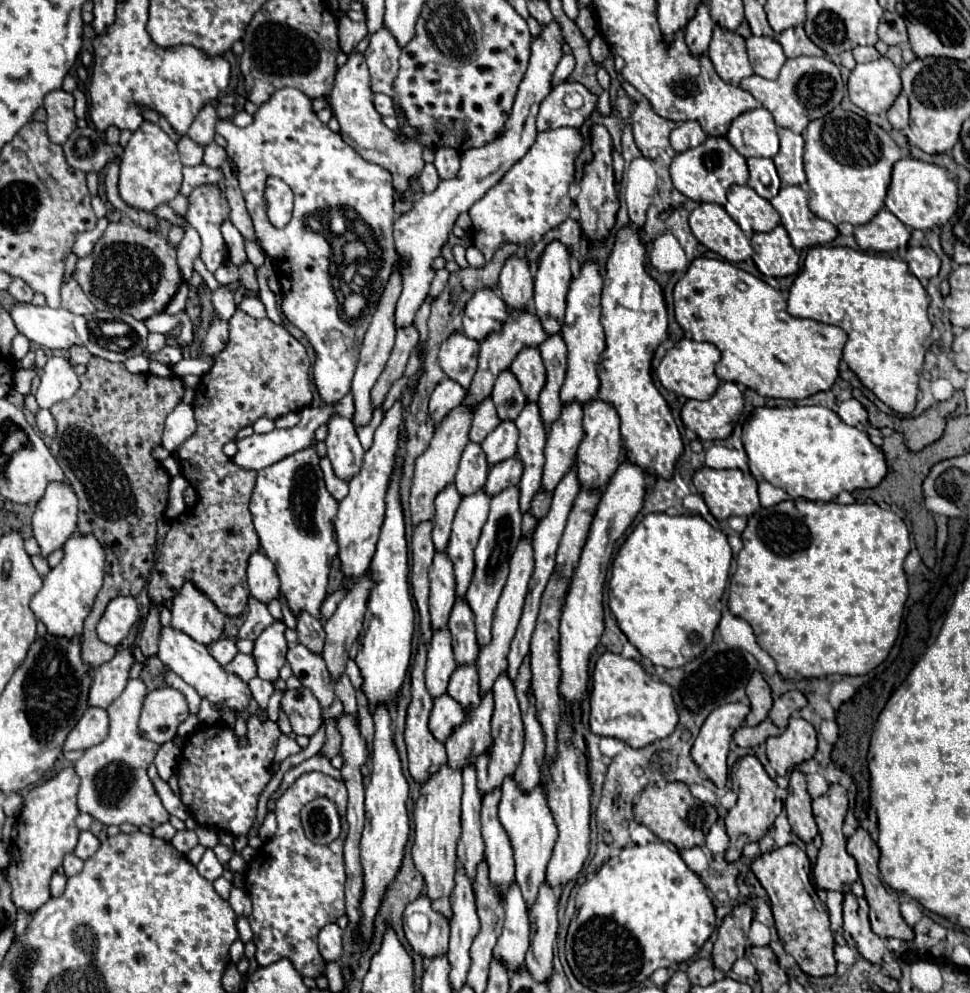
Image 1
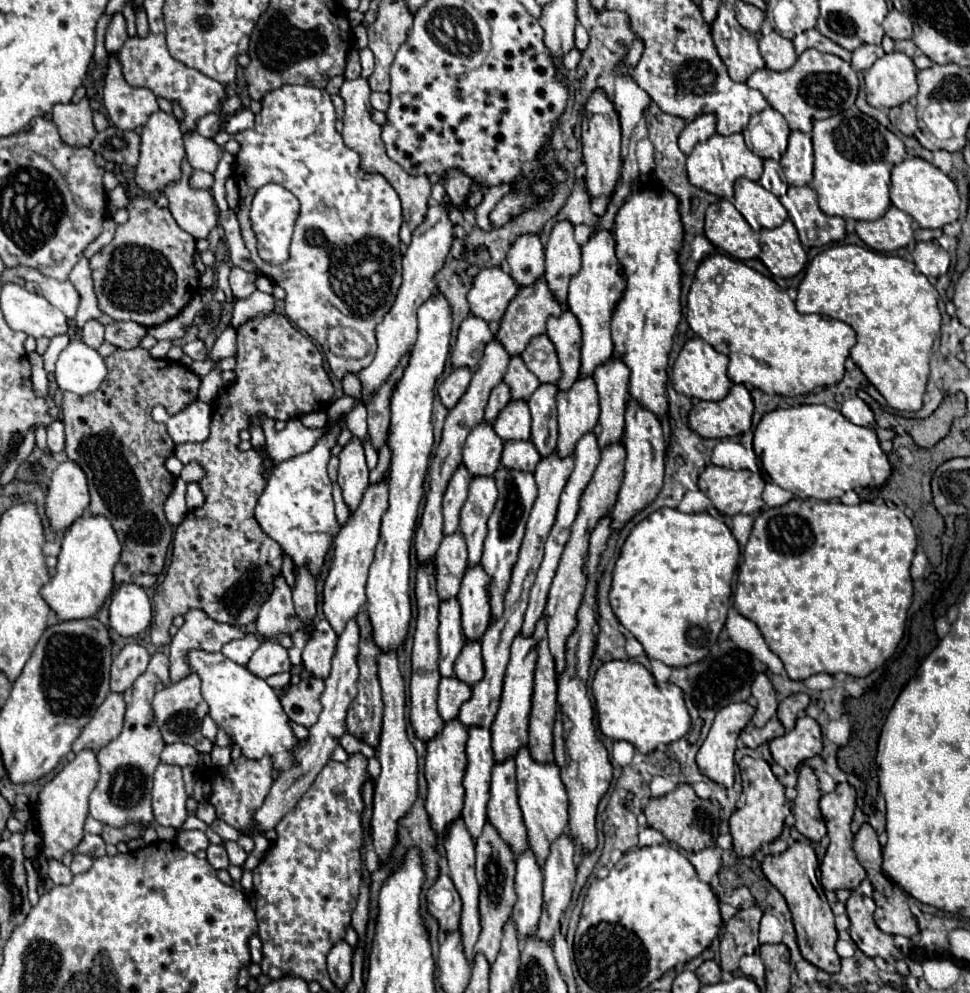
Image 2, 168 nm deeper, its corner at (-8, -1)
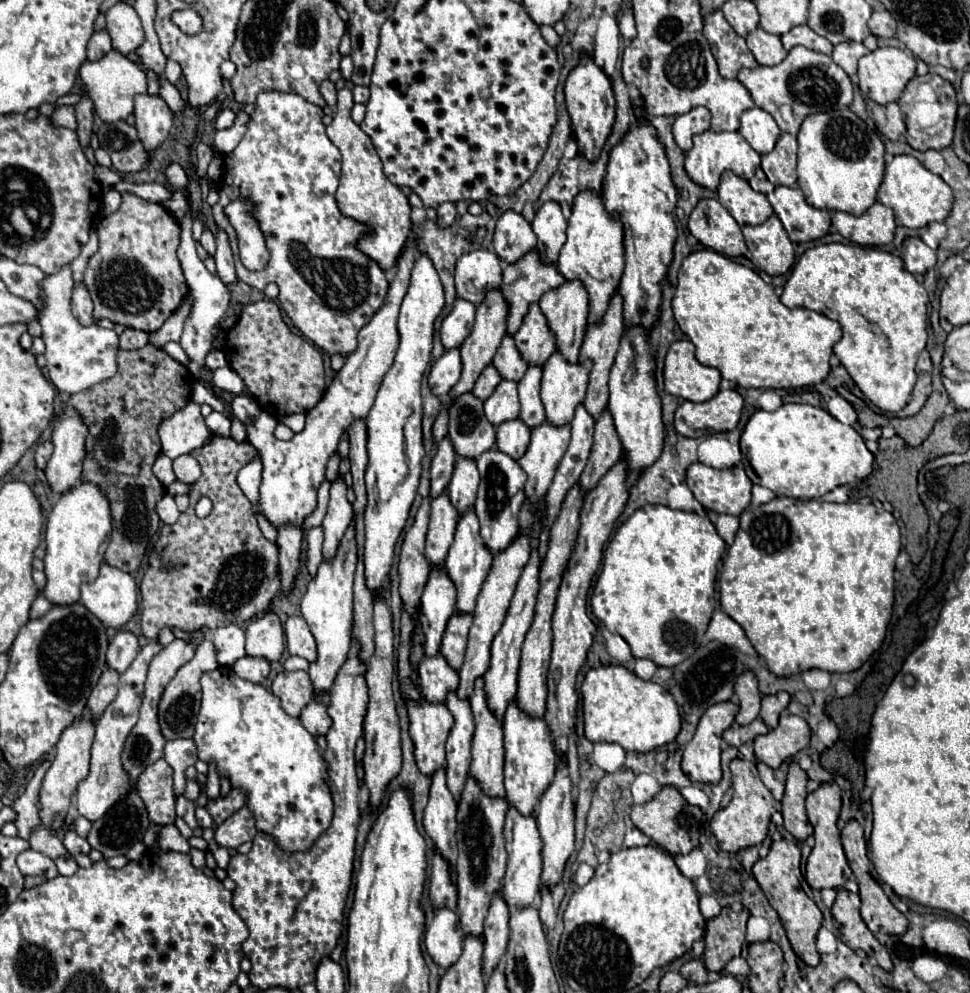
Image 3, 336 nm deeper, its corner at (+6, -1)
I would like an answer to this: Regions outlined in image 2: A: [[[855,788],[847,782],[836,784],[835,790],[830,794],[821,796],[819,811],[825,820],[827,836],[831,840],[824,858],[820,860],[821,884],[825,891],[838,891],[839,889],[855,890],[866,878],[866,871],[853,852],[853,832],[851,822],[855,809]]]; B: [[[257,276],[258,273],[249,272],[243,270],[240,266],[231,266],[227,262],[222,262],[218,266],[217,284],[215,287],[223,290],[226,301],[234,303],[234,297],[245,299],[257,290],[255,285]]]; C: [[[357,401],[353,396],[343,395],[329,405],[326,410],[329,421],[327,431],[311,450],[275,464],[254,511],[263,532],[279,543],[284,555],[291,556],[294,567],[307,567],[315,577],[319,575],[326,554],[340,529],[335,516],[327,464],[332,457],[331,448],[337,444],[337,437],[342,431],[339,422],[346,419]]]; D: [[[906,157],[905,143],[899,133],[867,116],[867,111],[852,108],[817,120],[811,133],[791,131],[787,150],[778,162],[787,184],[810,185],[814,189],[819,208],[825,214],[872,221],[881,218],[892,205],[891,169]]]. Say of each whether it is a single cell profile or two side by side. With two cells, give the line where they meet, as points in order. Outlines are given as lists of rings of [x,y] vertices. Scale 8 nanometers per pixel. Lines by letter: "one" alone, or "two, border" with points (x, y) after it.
A: one
B: two, border (232, 266), (228, 275), (228, 283), (233, 297)
C: one
D: two, border (810, 133), (813, 152), (812, 179), (810, 184)

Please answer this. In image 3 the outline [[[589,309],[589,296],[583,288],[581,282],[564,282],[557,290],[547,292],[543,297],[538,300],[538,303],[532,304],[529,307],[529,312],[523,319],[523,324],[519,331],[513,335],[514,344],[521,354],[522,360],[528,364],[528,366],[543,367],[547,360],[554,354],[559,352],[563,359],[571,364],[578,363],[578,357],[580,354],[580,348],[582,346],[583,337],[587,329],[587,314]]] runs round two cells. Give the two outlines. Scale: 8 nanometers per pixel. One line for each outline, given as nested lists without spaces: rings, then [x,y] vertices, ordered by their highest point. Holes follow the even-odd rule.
[[[564,282],[557,290],[547,292],[538,300],[539,309],[545,319],[549,330],[554,335],[556,351],[563,359],[571,364],[578,363],[580,348],[587,329],[587,314],[589,309],[589,296],[581,282]]]
[[[538,303],[529,307],[519,331],[513,335],[514,344],[528,366],[543,367],[556,352],[554,335]]]

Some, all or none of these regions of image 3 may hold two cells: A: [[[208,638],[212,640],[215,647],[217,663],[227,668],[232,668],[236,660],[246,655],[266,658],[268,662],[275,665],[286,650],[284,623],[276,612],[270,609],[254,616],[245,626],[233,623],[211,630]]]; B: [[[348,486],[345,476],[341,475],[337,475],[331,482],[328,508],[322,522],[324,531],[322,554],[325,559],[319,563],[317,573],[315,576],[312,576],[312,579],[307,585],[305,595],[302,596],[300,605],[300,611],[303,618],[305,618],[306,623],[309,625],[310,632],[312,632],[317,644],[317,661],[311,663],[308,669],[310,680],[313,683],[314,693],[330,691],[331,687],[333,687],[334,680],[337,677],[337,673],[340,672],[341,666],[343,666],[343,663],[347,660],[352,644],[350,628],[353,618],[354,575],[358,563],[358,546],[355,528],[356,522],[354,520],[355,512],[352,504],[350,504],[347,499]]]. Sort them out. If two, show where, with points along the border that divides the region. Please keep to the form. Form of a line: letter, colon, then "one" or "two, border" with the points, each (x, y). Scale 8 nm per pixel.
A: two, border (245, 626), (243, 630), (246, 654)
B: two, border (353, 519), (345, 528), (344, 534), (338, 541), (333, 554), (325, 558)

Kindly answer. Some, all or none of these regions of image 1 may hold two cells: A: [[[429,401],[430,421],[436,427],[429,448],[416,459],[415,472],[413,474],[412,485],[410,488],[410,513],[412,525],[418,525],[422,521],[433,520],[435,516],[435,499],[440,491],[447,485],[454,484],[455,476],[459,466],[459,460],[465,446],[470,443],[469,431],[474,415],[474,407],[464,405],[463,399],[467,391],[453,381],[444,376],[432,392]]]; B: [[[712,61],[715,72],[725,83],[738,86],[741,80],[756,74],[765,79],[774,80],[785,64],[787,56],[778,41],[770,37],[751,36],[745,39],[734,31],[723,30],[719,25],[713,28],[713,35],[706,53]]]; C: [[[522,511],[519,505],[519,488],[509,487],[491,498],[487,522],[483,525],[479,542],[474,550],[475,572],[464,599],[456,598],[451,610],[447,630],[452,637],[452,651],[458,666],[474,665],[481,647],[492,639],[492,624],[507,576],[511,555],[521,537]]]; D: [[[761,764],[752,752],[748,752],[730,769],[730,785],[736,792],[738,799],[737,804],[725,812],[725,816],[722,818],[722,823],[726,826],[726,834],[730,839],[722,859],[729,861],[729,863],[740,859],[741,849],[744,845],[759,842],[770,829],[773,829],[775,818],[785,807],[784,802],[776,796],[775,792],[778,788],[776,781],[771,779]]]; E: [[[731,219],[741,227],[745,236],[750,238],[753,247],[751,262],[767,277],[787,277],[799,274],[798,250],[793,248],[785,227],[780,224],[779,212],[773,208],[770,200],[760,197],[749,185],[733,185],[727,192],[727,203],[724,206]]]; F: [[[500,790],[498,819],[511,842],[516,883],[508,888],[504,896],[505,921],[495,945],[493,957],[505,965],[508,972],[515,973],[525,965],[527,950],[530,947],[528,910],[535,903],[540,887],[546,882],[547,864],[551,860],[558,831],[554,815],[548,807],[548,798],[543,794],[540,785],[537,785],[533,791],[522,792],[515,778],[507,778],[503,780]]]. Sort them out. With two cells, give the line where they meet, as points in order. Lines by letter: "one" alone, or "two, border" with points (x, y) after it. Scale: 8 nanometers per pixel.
A: two, border (463, 404), (460, 403), (438, 427)
B: two, border (746, 39), (746, 53), (754, 73)
C: two, border (464, 599), (473, 616), (475, 640), (479, 648)
D: one
E: two, border (779, 224), (771, 230), (754, 232), (749, 237)
F: two, border (516, 882), (522, 896), (527, 910)

